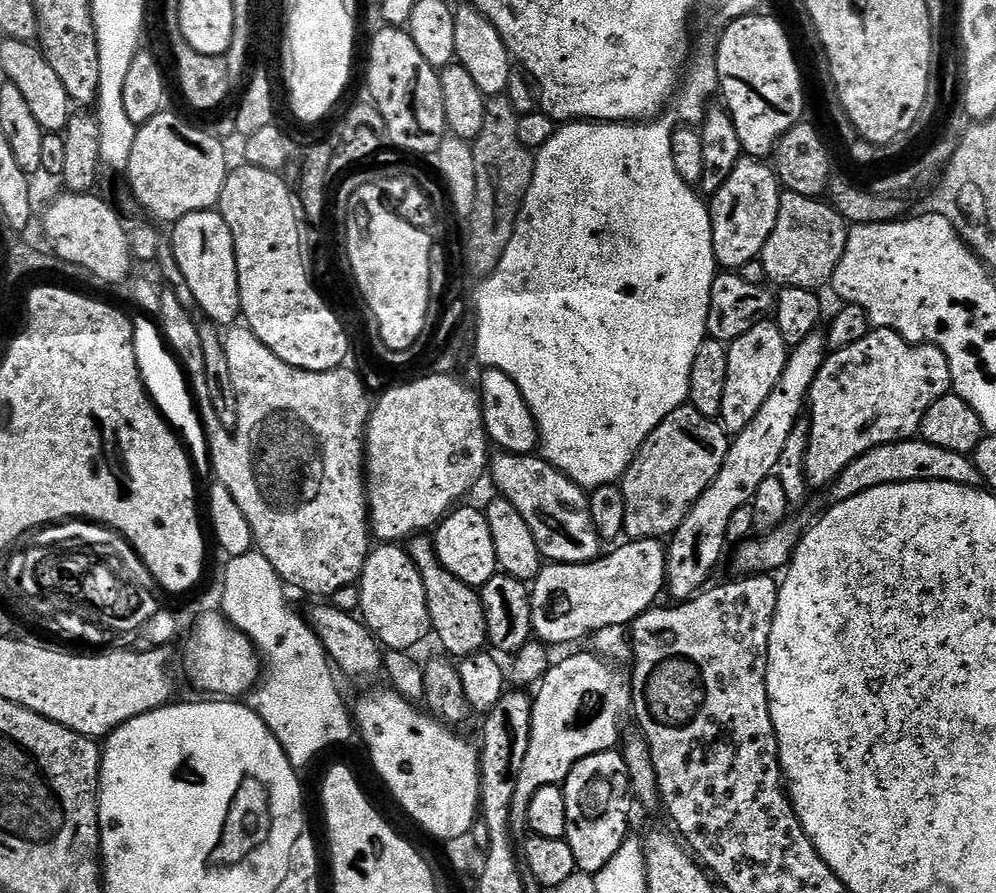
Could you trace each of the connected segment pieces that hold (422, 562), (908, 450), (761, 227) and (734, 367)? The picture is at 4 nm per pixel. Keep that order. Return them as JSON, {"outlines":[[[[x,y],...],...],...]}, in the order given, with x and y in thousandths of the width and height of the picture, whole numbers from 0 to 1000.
{"outlines":[[[[419,598],[413,601],[409,606],[408,617],[420,643],[424,643],[424,656],[428,656],[428,679],[434,698],[432,708],[435,713],[442,716],[443,723],[448,728],[446,730],[454,737],[465,737],[487,729],[490,707],[481,662],[456,647],[456,643],[444,634],[433,599]]],[[[927,490],[903,493],[897,497],[887,497],[869,508],[865,508],[843,534],[833,544],[835,560],[842,562],[852,560],[869,549],[878,549],[878,544],[905,542],[906,540],[926,540],[927,538],[949,538],[959,542],[968,542],[971,546],[981,545],[982,532],[979,517],[967,506],[946,504],[946,499],[938,499]]],[[[747,175],[737,186],[733,199],[714,221],[713,236],[715,239],[715,265],[717,267],[717,284],[719,295],[727,302],[742,302],[760,290],[767,281],[769,271],[777,258],[777,249],[781,249],[781,231],[785,207],[779,189],[774,183],[759,179],[755,175]]],[[[766,361],[757,364],[743,378],[732,384],[731,413],[729,414],[729,441],[725,441],[725,459],[721,470],[727,476],[728,484],[741,486],[757,473],[757,464],[765,459],[769,446],[773,446],[777,432],[785,423],[791,409],[793,386],[785,378],[785,370],[777,361]]]]}

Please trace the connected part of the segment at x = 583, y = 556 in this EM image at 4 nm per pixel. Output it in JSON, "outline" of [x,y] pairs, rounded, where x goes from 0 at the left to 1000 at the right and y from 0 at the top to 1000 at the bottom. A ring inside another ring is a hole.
{"outline":[[[497,507],[491,516],[490,531],[500,546],[499,551],[505,559],[510,560],[536,598],[536,607],[540,610],[543,624],[551,630],[559,632],[589,632],[601,624],[604,606],[595,589],[591,554],[587,548],[568,535],[559,524],[552,522],[545,512],[535,508],[532,511],[516,510],[514,507]]]}

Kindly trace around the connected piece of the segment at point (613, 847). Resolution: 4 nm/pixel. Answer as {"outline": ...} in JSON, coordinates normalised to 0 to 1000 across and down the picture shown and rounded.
{"outline":[[[621,841],[601,842],[584,849],[572,862],[564,879],[568,894],[568,940],[576,952],[578,971],[583,978],[603,976],[632,940],[631,913],[637,904],[632,886],[630,856]]]}

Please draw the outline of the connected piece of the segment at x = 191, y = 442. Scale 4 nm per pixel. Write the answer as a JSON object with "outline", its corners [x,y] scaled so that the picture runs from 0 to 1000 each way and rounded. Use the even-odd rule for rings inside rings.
{"outline":[[[141,352],[139,356],[136,355],[133,377],[137,389],[137,404],[141,411],[141,421],[145,424],[145,433],[148,434],[149,442],[153,445],[153,451],[161,458],[166,470],[183,489],[194,521],[198,525],[208,525],[211,520],[208,483],[202,471],[198,454],[195,451],[195,443],[191,438],[187,418],[171,393],[158,359],[145,352]]]}

